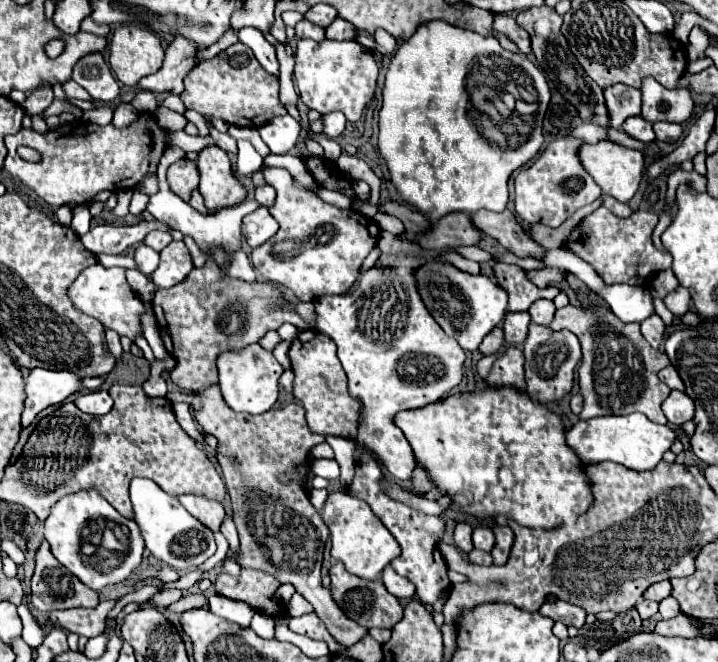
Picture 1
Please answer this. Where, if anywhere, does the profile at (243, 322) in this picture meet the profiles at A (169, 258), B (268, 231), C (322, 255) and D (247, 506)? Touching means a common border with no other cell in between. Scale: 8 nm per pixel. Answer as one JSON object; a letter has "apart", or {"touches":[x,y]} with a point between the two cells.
{"A":{"touches":[177,282]},"B":"apart","C":{"touches":[267,281]},"D":{"touches":[195,392]}}

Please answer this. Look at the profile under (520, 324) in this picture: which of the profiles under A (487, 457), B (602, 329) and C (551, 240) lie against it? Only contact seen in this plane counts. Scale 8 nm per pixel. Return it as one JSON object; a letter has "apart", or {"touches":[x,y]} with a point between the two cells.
{"A":"apart","B":"apart","C":"apart"}

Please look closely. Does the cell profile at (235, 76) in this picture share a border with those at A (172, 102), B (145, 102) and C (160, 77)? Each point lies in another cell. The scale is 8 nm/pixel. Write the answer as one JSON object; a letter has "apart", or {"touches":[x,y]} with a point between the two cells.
{"A":{"touches":[182,101]},"B":"apart","C":{"touches":[184,77]}}

